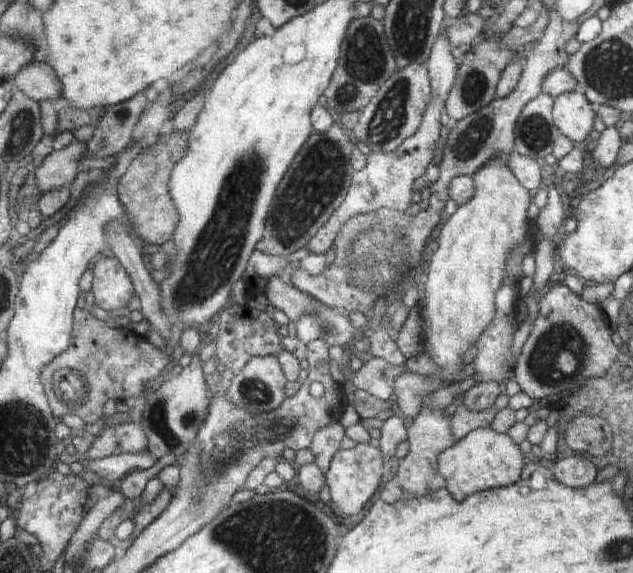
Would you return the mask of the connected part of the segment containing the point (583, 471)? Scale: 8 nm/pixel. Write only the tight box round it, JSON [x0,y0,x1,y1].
[552,454,598,489]

